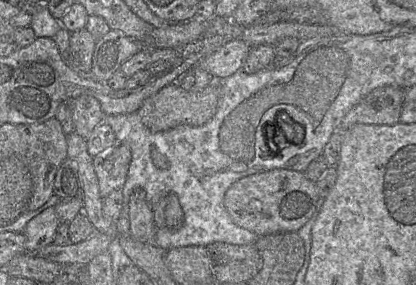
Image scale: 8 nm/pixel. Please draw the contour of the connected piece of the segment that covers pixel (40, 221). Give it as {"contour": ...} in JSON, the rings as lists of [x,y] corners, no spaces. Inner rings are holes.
{"contour":[[[55,206],[47,208],[33,218],[23,231],[26,252],[36,253],[39,249],[52,244],[59,224]]]}

